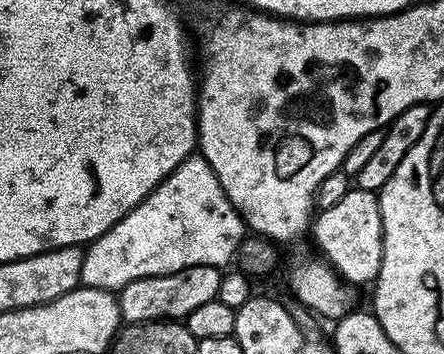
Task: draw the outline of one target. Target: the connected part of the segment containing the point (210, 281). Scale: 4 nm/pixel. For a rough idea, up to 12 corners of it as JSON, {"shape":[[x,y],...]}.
{"shape":[[191,266],[118,291],[125,323],[184,320],[221,271]]}

